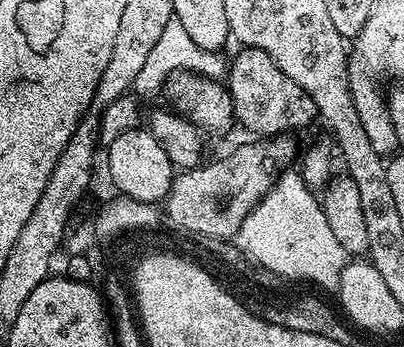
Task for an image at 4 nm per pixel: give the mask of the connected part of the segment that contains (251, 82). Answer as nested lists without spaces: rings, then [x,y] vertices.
[[[246,46],[238,49],[235,57],[230,57],[229,71],[225,76],[225,87],[231,93],[235,107],[235,119],[244,124],[249,131],[259,138],[274,138],[284,134],[295,134],[298,128],[307,128],[316,123],[317,113],[313,98],[269,58],[269,54],[260,48]]]

